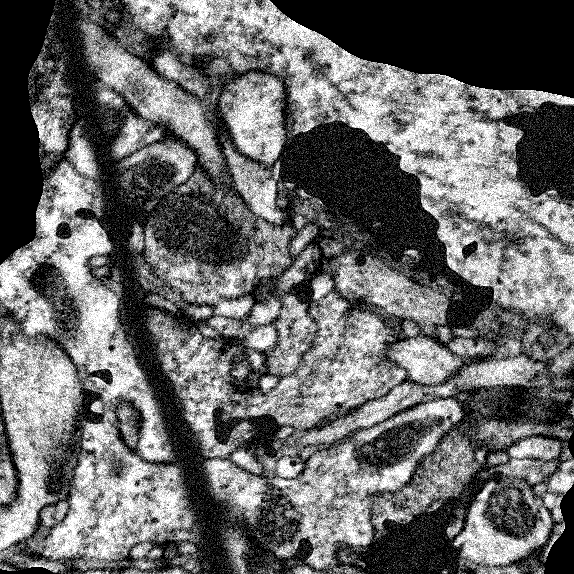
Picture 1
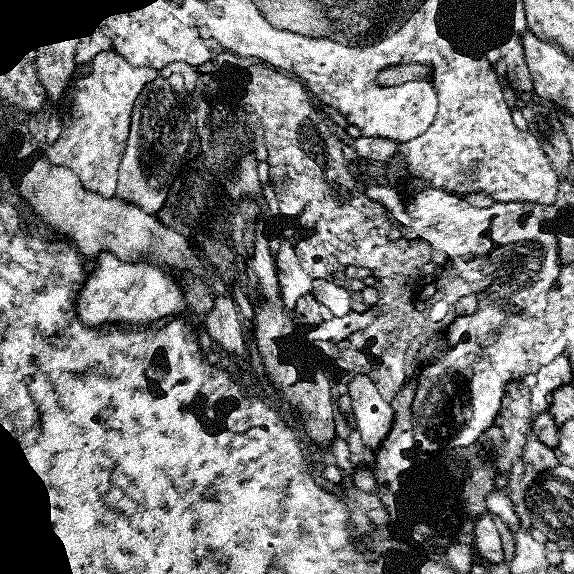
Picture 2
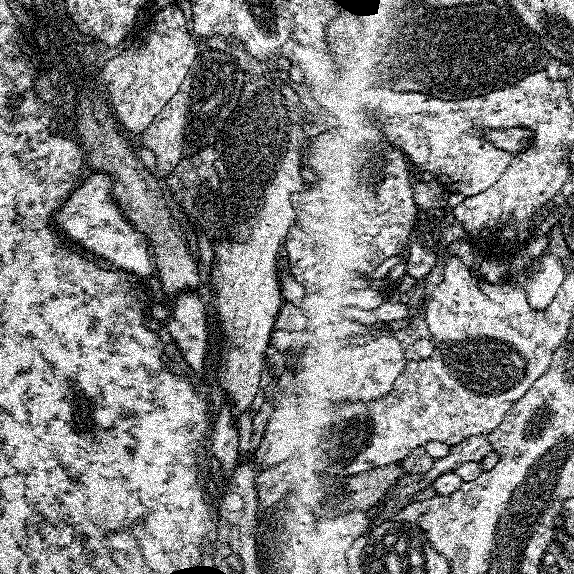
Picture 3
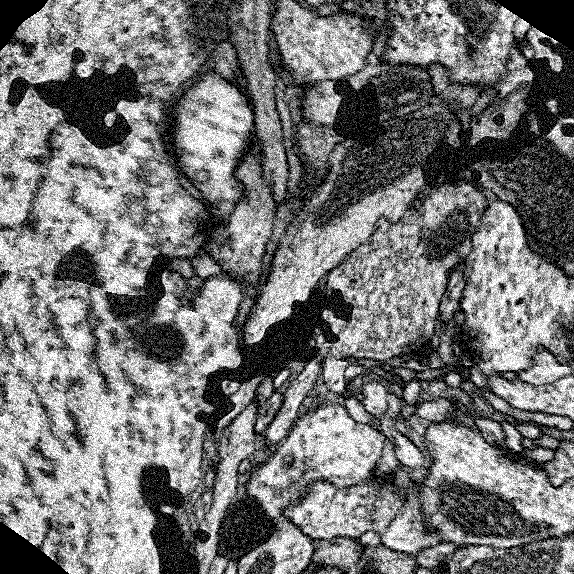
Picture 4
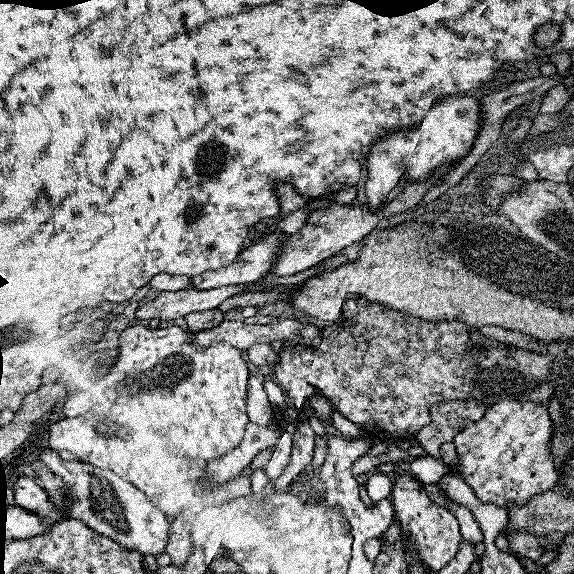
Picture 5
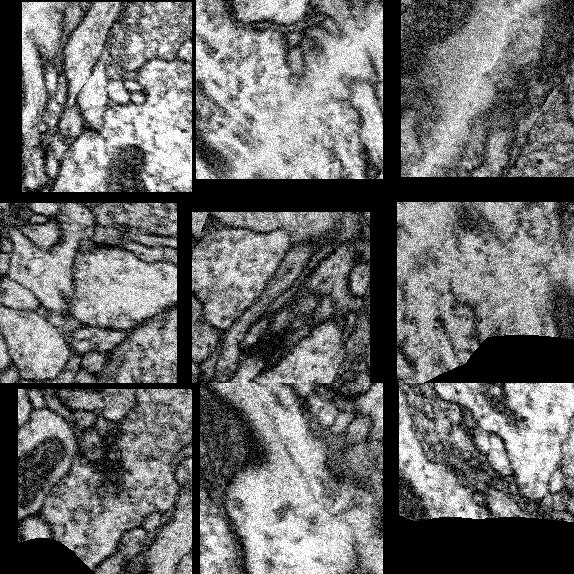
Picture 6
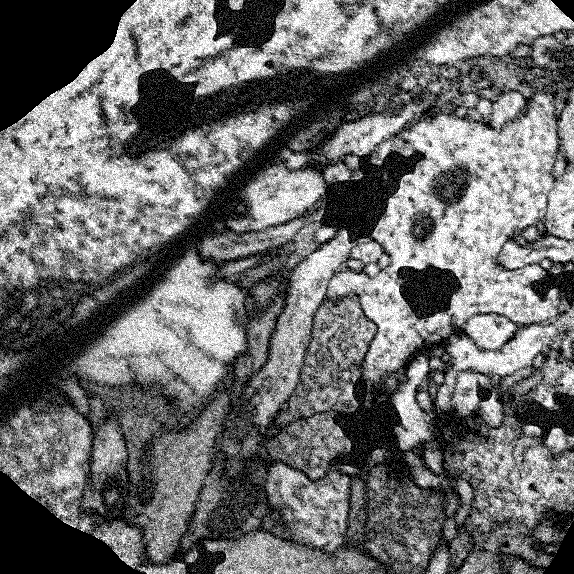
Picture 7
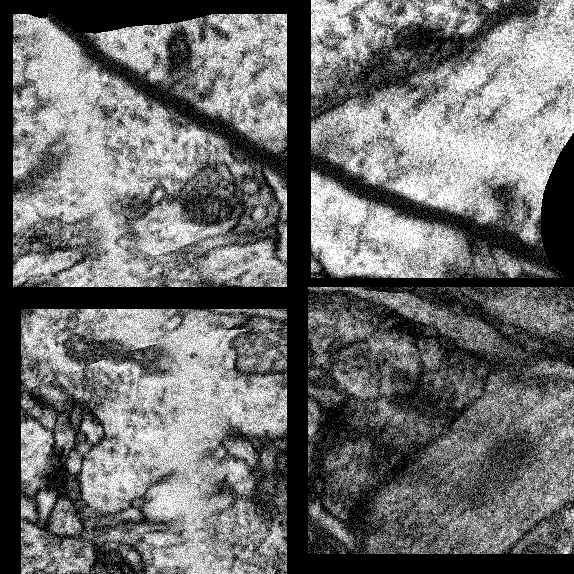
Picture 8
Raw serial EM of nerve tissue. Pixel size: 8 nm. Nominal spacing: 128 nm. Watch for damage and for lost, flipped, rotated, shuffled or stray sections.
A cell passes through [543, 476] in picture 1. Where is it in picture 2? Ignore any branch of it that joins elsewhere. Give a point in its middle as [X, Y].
[537, 454]

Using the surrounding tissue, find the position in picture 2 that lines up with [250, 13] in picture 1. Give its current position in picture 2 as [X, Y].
[14, 313]

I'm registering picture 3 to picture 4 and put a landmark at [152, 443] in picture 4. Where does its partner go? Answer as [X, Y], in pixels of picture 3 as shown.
[152, 504]

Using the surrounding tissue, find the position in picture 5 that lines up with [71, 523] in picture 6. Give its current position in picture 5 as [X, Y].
[68, 564]

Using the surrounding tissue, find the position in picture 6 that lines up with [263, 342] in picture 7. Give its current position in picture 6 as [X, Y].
[462, 151]

